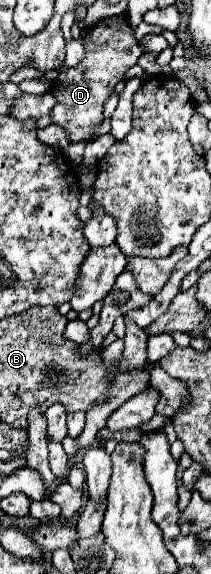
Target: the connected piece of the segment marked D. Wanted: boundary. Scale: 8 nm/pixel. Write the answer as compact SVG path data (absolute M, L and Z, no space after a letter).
M113 16L101 20L97 26L85 32L83 36L85 44L85 58L79 66L67 68L61 66L61 74L53 86L53 94L57 96L57 106L53 108L53 124L61 126L67 130L71 142L81 142L81 140L91 140L95 138L95 126L101 124L103 120L103 104L105 100L113 94L113 88L117 82L123 80L125 72L137 64L137 58L143 54L143 48L139 48L131 24L127 18Z

